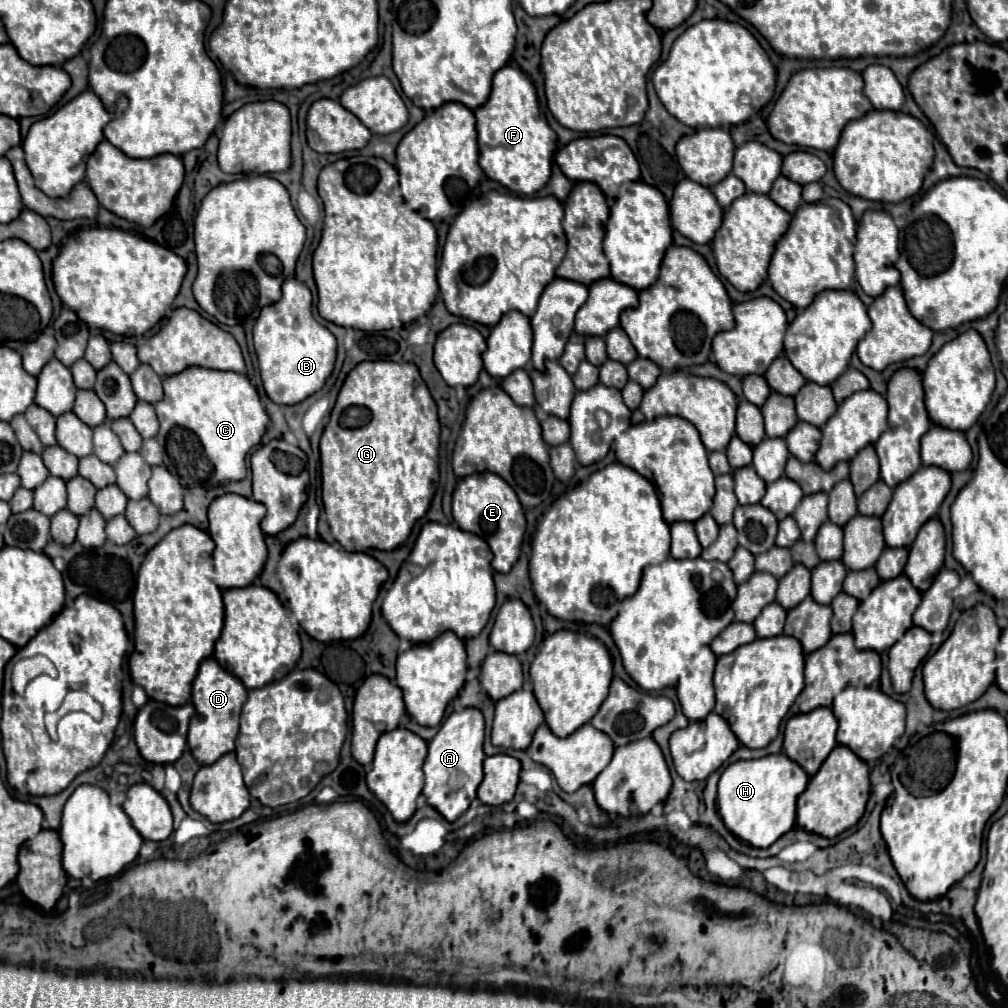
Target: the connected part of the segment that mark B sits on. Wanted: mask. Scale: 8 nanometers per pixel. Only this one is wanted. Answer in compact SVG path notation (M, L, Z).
M287 278L283 282L283 296L279 302L261 308L253 328L253 342L263 388L275 404L297 404L305 400L325 384L335 366L335 336L313 318L311 292L297 278Z

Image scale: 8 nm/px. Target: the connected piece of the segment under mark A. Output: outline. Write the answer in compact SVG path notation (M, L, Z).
M465 708L461 712L451 712L441 724L437 736L429 742L429 754L423 764L423 794L427 796L427 802L449 822L459 818L469 808L471 800L477 796L477 786L483 780L483 736L485 720L481 710Z

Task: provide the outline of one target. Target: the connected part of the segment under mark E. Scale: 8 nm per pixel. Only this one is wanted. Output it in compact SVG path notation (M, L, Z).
M475 472L461 478L453 492L453 518L461 530L473 532L489 544L493 552L491 566L497 572L511 570L519 558L525 532L525 514L515 490L501 476L493 472Z

